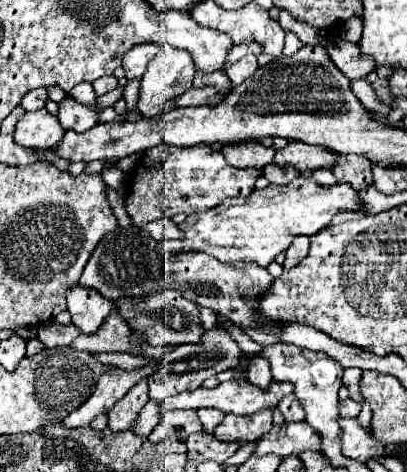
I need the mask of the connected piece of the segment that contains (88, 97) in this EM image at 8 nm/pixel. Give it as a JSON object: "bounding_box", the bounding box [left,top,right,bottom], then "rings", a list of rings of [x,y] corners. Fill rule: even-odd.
{"bounding_box":[68,82,96,104],"rings":[[[90,82],[76,84],[76,86],[74,86],[74,90],[70,90],[70,92],[68,92],[68,96],[72,96],[74,100],[78,100],[78,102],[82,102],[82,104],[94,104],[94,98],[96,98],[94,88],[92,88],[92,84],[90,84]]]}

